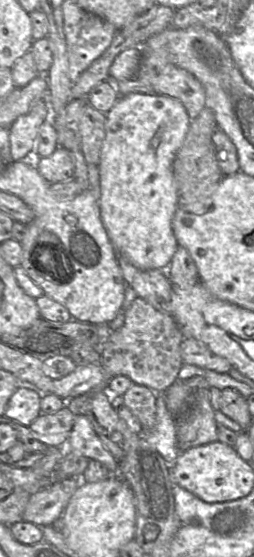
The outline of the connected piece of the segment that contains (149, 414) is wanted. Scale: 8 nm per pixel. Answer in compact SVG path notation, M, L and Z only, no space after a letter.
M133 383L122 396L125 405L140 421L142 429L151 429L156 419L156 393L146 386Z

